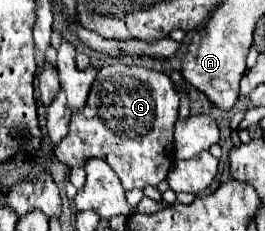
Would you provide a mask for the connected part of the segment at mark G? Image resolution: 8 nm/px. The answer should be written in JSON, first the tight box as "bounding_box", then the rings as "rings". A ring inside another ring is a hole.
{"bounding_box":[55,63,179,191],"rings":[[[121,63],[109,65],[99,69],[87,107],[75,113],[67,137],[55,147],[55,157],[71,169],[83,167],[89,159],[103,159],[127,191],[143,189],[145,185],[157,187],[175,161],[173,127],[177,117],[179,95],[165,73]]]}

